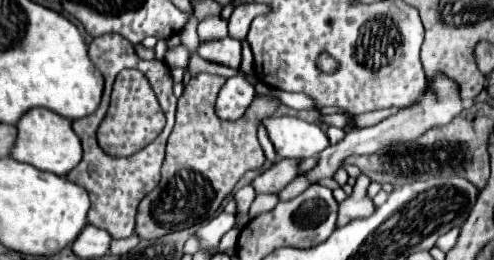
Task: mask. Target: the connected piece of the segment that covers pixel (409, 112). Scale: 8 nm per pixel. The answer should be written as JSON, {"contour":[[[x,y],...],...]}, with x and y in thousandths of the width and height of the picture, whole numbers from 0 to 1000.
{"contour":[[[885,288],[881,312],[872,327],[864,327],[864,350],[860,365],[832,412],[820,412],[812,419],[804,442],[755,481],[755,488],[735,488],[735,496],[719,496],[719,504],[706,504],[698,519],[698,535],[682,558],[666,558],[658,581],[646,588],[646,612],[642,612],[642,635],[613,665],[613,673],[626,673],[626,704],[638,712],[642,696],[658,688],[658,681],[674,681],[678,658],[694,635],[694,619],[723,588],[723,596],[751,596],[751,588],[771,588],[771,581],[783,581],[796,550],[828,550],[828,542],[840,542],[848,535],[864,496],[872,488],[889,488],[889,481],[905,481],[925,435],[937,427],[937,396],[929,381],[929,335],[905,304],[901,288]]]}

